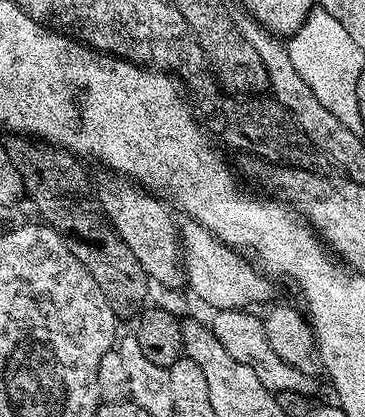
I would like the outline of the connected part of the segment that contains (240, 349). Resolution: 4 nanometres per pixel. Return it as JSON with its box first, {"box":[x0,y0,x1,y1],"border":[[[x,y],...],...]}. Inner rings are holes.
{"box":[211,309,318,397],"border":[[[249,309],[216,312],[212,316],[214,319],[211,320],[211,326],[215,337],[219,337],[219,345],[223,345],[223,349],[227,349],[227,353],[231,353],[231,357],[235,357],[235,361],[251,365],[251,369],[255,369],[255,377],[259,377],[259,381],[263,381],[263,385],[268,391],[274,393],[294,391],[310,397],[316,396],[318,380],[314,376],[295,369],[295,365],[289,365],[287,361],[283,361],[283,357],[279,357],[275,353],[275,349],[271,349],[271,341],[267,341],[262,316],[260,314],[252,315],[253,313]]]}

